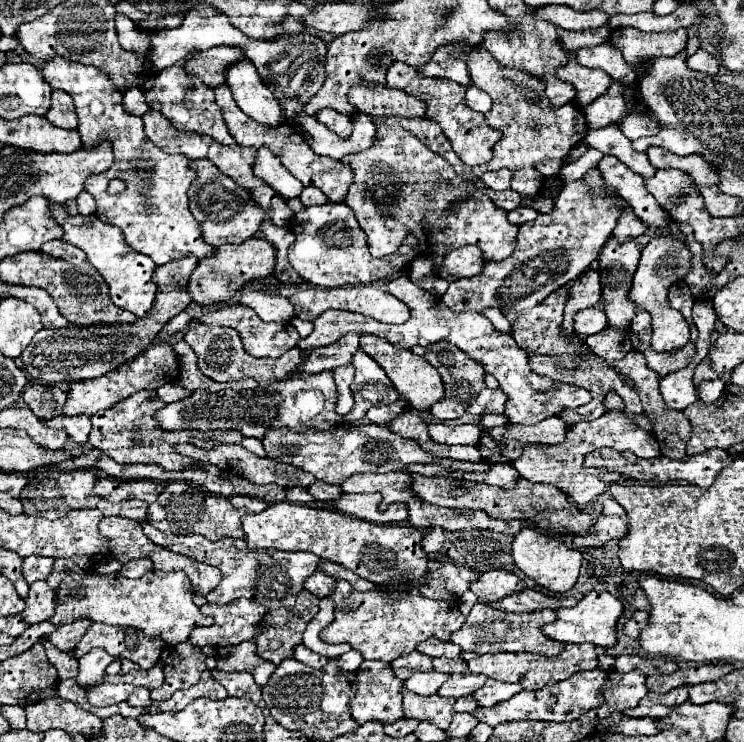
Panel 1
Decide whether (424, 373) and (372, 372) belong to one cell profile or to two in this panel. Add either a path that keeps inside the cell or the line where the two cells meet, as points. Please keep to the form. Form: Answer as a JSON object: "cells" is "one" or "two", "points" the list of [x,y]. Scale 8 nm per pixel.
{"cells":"two","points":[[360,349],[365,354],[371,356],[383,368],[385,374],[387,374],[393,386],[401,395],[401,399]]}

